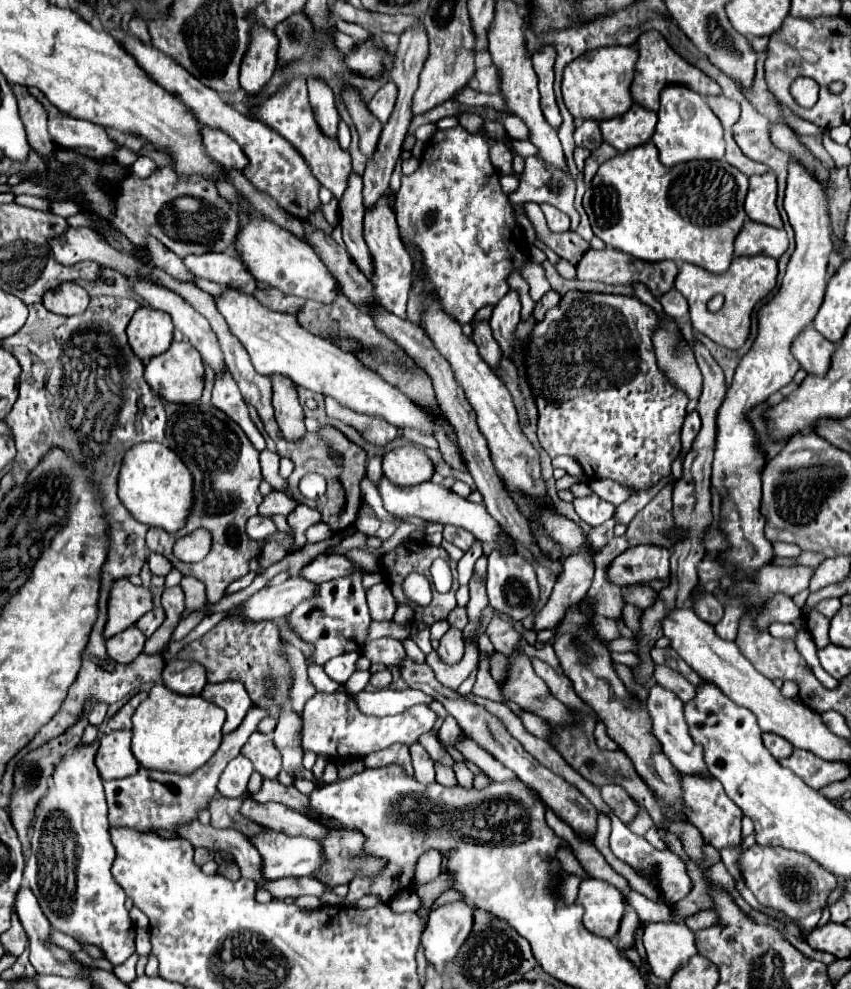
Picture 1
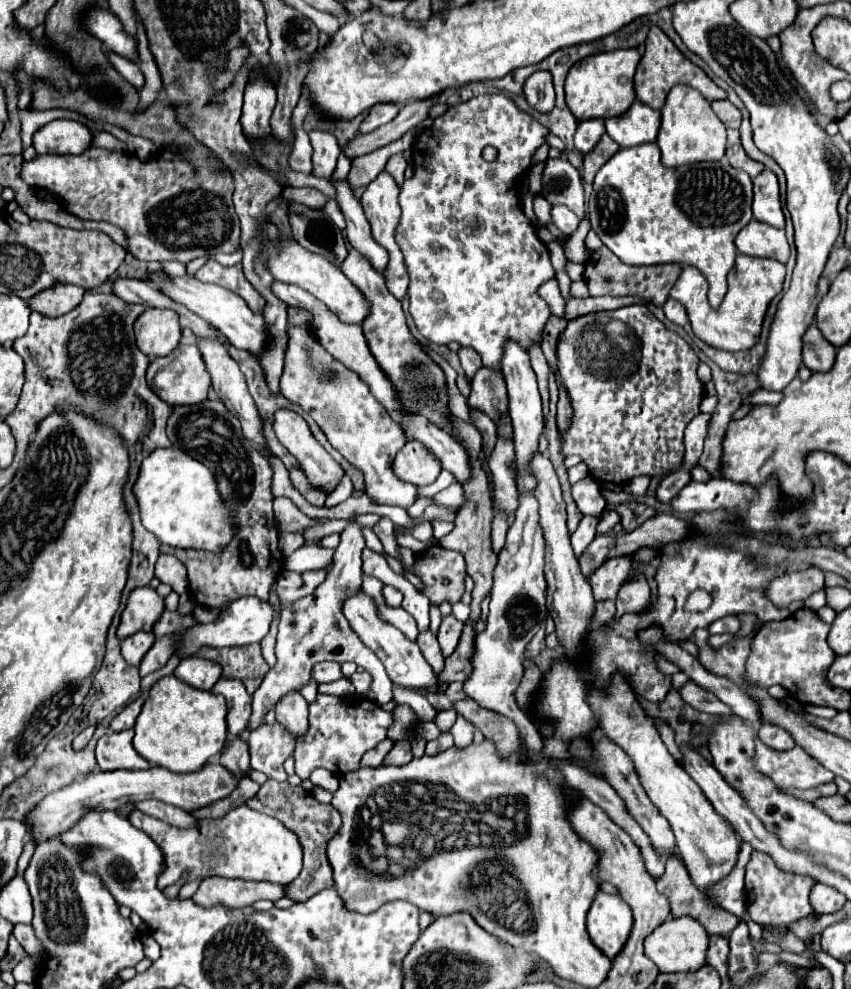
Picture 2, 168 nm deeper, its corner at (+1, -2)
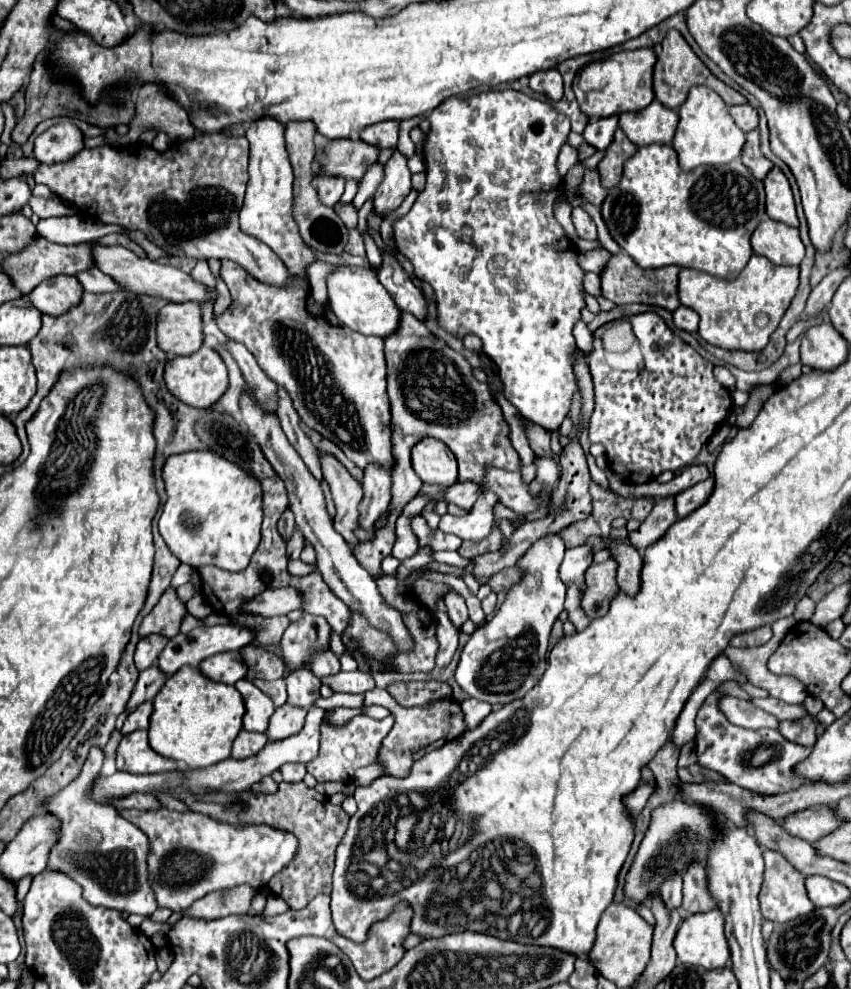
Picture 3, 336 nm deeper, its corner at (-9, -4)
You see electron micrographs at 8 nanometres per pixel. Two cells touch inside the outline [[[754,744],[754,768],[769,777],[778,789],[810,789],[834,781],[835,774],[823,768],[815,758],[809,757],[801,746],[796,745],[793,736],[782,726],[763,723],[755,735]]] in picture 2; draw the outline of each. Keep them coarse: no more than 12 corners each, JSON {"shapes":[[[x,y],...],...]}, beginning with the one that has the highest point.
{"shapes":[[[763,723],[756,735],[773,750],[796,746],[793,736],[776,724]],[[754,738],[753,766],[778,789],[810,789],[835,774],[801,746],[773,750]]]}

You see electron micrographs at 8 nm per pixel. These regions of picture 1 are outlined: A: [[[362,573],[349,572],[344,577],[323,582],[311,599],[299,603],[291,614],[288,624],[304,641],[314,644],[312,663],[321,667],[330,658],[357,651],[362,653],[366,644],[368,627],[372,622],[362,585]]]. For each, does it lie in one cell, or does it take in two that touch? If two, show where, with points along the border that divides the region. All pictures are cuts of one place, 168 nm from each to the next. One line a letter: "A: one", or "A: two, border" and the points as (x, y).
A: one

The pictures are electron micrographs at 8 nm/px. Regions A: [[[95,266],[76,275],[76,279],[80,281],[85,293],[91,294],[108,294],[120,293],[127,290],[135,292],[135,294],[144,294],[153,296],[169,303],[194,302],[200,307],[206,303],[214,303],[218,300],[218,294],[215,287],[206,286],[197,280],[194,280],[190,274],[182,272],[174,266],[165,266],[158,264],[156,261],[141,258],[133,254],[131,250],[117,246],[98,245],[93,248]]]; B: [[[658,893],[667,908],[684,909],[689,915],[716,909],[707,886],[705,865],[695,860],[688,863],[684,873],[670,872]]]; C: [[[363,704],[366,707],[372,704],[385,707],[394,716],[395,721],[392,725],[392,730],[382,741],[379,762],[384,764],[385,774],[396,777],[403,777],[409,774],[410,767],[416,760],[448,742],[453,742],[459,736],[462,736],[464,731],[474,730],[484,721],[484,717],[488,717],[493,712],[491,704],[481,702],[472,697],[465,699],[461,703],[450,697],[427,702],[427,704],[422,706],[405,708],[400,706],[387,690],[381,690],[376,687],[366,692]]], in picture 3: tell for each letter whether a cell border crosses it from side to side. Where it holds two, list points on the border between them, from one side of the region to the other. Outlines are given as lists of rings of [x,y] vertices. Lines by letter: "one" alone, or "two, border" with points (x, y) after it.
A: two, border (95, 264), (109, 275), (124, 289)
B: two, border (680, 874), (682, 882), (680, 907)
C: two, border (461, 703), (459, 707), (462, 710), (467, 730)

